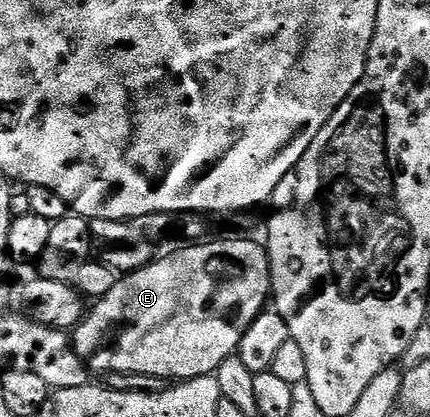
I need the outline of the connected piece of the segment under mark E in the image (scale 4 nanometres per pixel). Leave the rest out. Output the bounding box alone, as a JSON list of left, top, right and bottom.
[70,240,272,382]

